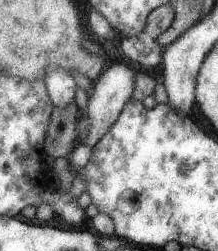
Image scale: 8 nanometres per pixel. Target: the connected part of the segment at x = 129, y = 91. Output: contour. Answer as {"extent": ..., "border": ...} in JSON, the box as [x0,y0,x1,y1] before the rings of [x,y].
{"extent":[84,63,136,147],"border":[[[110,63],[100,75],[87,100],[90,125],[84,144],[93,147],[114,125],[120,112],[132,99],[136,85],[136,70],[124,63]]]}

